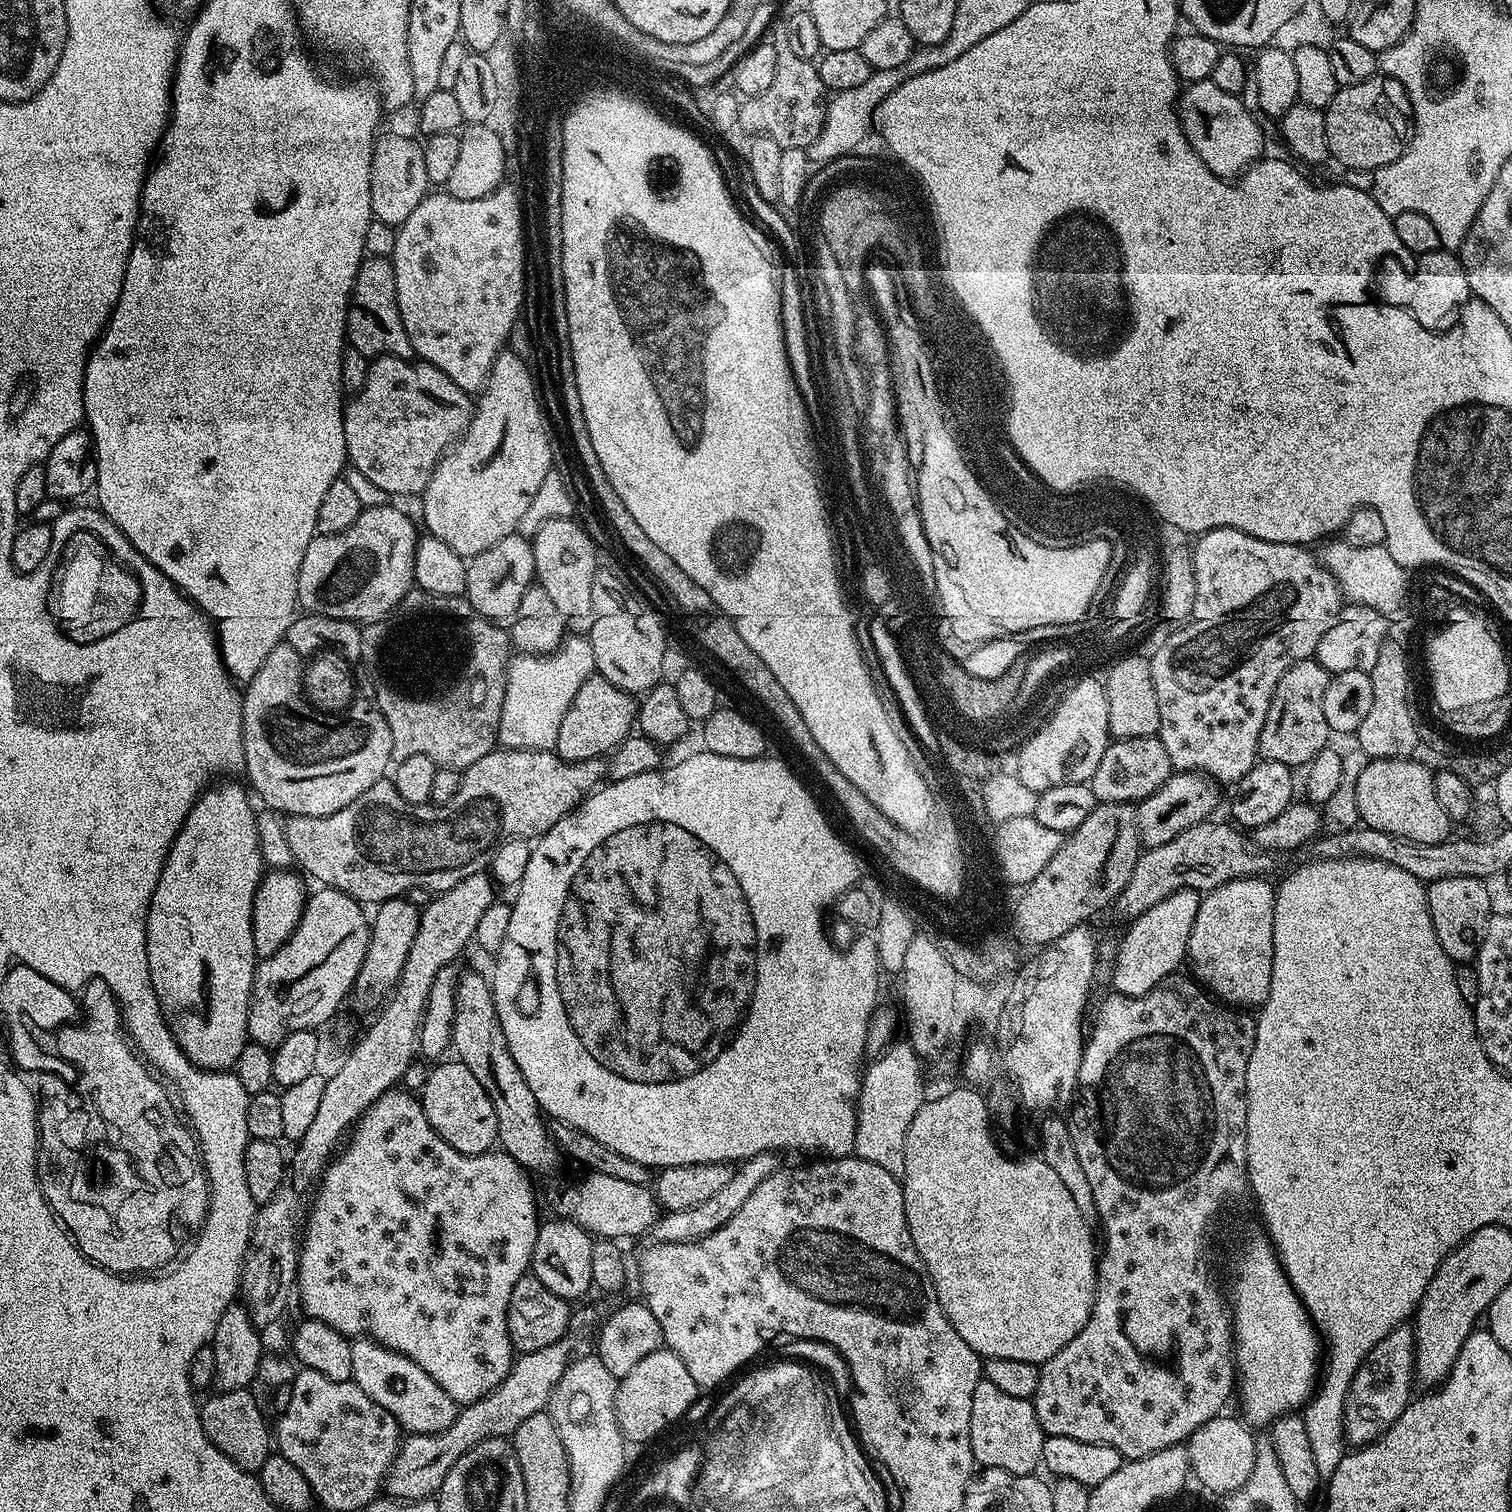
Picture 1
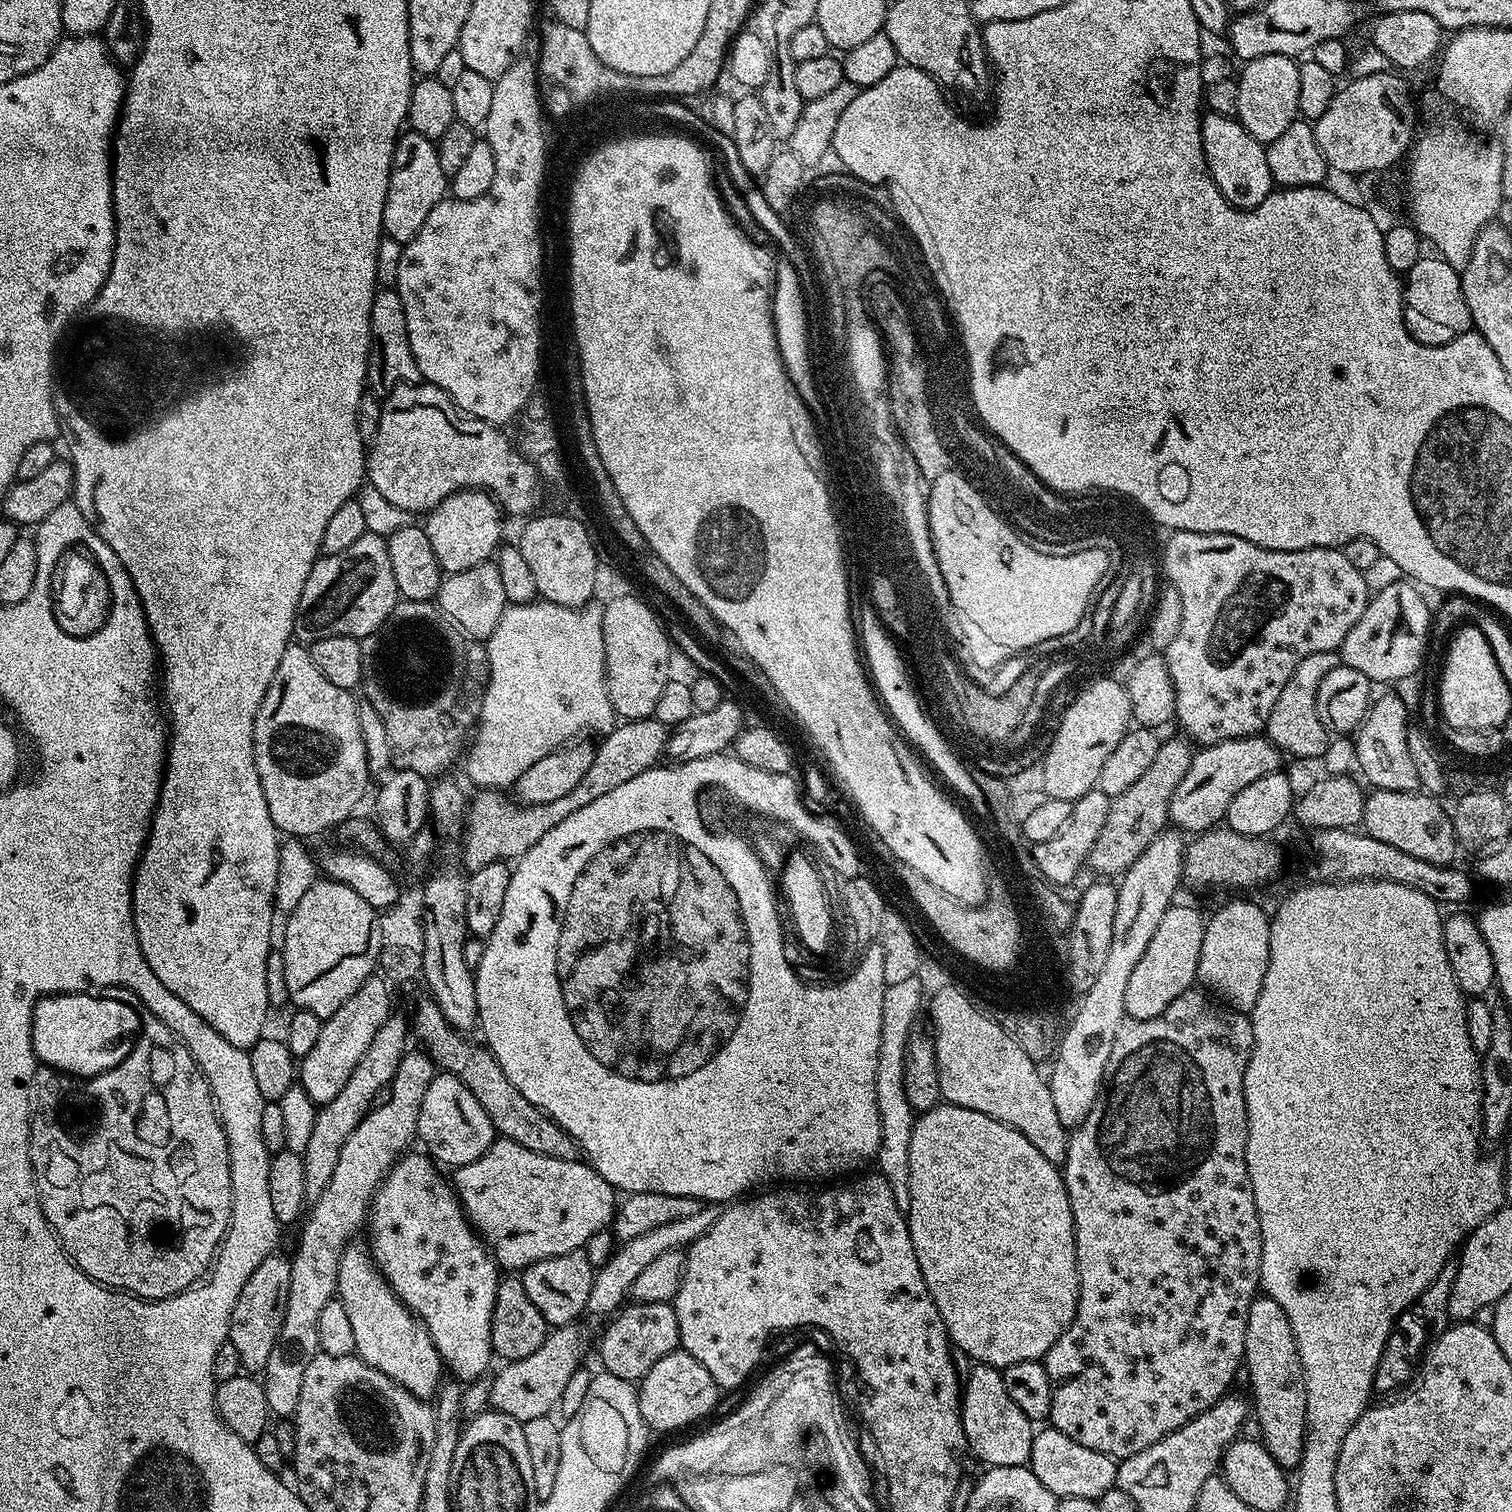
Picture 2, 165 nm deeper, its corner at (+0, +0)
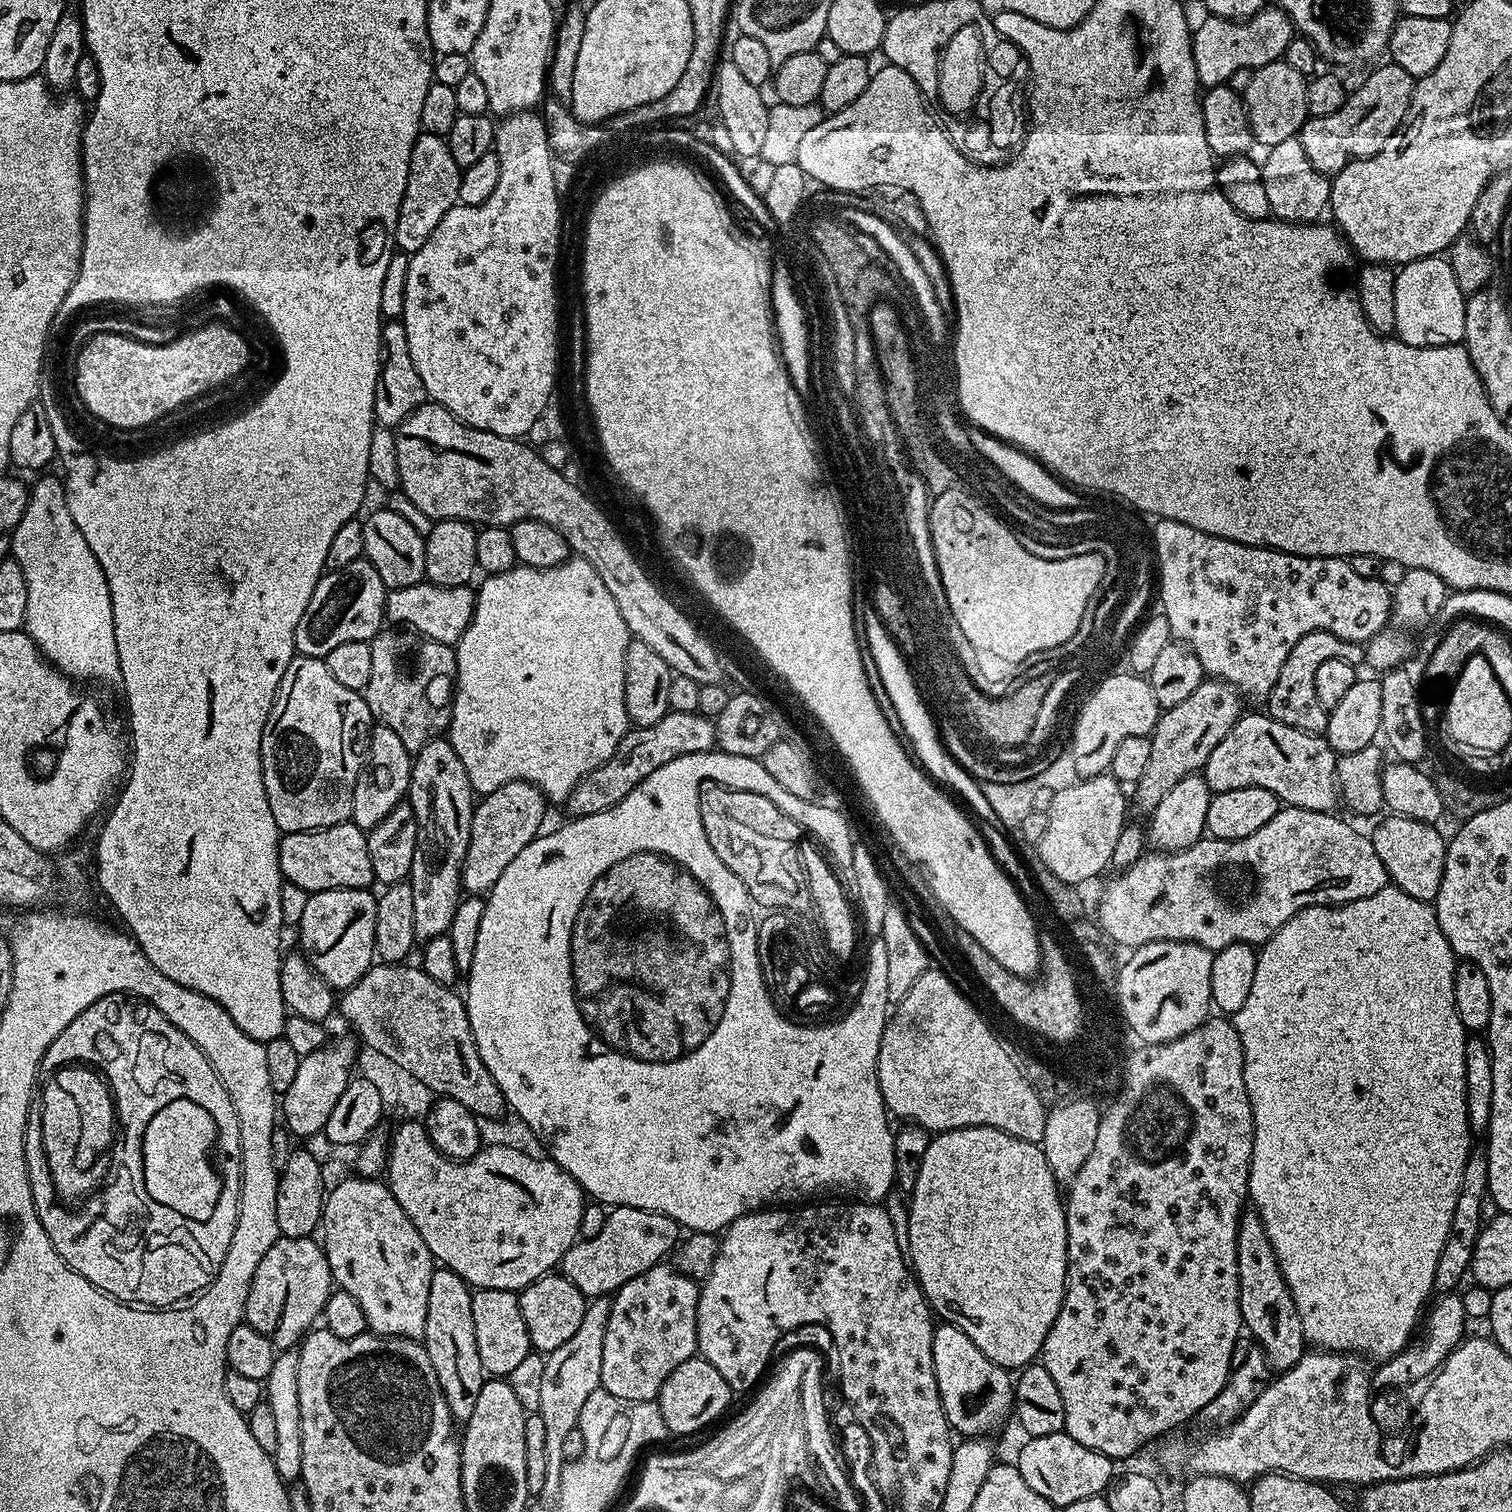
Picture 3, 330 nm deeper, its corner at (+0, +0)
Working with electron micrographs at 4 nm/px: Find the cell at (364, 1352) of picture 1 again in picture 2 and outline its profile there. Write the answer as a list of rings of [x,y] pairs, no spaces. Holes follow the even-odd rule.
[[[349,1243],[342,1254],[338,1270],[338,1286],[336,1287],[336,1296],[342,1302],[346,1314],[350,1314],[354,1346],[356,1347],[355,1355],[359,1356],[362,1362],[374,1366],[374,1370],[382,1370],[382,1374],[386,1374],[386,1378],[398,1382],[419,1400],[431,1401],[442,1383],[442,1377],[440,1377],[442,1361],[438,1350],[424,1323],[398,1299],[396,1292],[389,1286],[384,1275],[377,1268],[371,1251],[363,1243],[360,1243],[361,1245],[356,1243]]]

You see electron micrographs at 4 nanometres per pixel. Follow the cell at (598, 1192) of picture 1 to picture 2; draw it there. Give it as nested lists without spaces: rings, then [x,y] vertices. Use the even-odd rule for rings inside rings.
[[[503,1138],[493,1140],[482,1158],[455,1169],[454,1176],[465,1216],[504,1270],[523,1270],[546,1258],[581,1251],[594,1234],[611,1225],[618,1207],[612,1185],[591,1164],[534,1154]]]

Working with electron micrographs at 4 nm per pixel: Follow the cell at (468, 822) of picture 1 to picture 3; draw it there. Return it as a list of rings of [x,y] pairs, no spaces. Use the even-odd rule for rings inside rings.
[[[668,711],[657,724],[649,728],[633,727],[618,742],[618,750],[610,754],[610,758],[602,766],[598,766],[581,778],[578,786],[568,795],[566,807],[568,816],[589,816],[598,814],[602,810],[610,810],[634,786],[638,786],[658,766],[666,766],[666,762],[674,762],[674,758],[682,758],[686,754],[698,754],[699,752],[710,752],[716,748],[716,726],[709,717],[700,715],[699,712],[673,712]]]

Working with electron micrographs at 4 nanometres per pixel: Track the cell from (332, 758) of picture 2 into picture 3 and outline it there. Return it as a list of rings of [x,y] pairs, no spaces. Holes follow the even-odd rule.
[[[299,654],[292,657],[290,666],[286,666],[286,674],[282,674],[260,743],[266,798],[281,833],[318,831],[351,817],[354,786],[360,777],[362,757],[373,727],[372,712],[363,695],[336,681],[321,657]]]

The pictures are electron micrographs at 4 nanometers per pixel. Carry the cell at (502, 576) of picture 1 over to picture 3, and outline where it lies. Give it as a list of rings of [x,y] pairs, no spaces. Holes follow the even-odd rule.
[[[421,582],[405,588],[393,588],[387,593],[384,614],[392,626],[407,626],[413,632],[434,642],[455,645],[466,634],[476,609],[476,593],[463,583],[443,588],[437,584]],[[392,623],[392,624],[391,624]]]

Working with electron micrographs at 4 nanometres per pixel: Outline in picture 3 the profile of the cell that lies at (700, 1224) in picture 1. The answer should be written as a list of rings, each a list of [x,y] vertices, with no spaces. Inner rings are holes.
[[[598,1296],[589,1299],[585,1303],[582,1322],[579,1324],[577,1332],[567,1342],[562,1342],[562,1346],[558,1346],[558,1350],[547,1353],[544,1361],[542,1395],[538,1398],[538,1406],[540,1407],[538,1414],[542,1418],[543,1424],[546,1425],[546,1482],[542,1482],[540,1496],[543,1499],[548,1499],[548,1502],[555,1501],[560,1489],[562,1470],[566,1463],[564,1447],[567,1446],[568,1439],[571,1436],[573,1439],[574,1433],[577,1431],[580,1415],[582,1414],[582,1406],[586,1406],[586,1398],[590,1398],[590,1394],[594,1394],[594,1390],[600,1387],[600,1379],[602,1378],[602,1342],[606,1342],[606,1322],[611,1309],[612,1301],[609,1297]]]

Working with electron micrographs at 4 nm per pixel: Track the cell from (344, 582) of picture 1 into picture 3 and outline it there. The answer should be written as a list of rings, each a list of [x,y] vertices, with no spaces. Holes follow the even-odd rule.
[[[361,558],[350,562],[350,566],[325,571],[318,586],[314,586],[314,594],[310,594],[310,606],[306,606],[302,622],[298,622],[297,653],[323,658],[341,642],[371,641],[385,623],[385,603],[384,583],[369,560]]]

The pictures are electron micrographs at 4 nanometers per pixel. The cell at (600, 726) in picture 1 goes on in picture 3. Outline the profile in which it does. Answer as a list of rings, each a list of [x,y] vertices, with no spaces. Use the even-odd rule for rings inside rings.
[[[515,780],[498,786],[498,790],[487,793],[484,800],[472,809],[470,822],[470,846],[462,866],[460,882],[463,891],[468,894],[487,894],[491,892],[494,882],[502,878],[502,870],[526,850],[531,840],[541,835],[545,827],[544,815],[550,807],[543,792],[538,791],[530,782]]]

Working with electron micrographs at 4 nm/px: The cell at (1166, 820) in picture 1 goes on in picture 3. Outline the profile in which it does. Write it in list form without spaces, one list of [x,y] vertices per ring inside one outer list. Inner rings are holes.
[[[1261,714],[1261,716],[1241,715],[1240,721],[1237,722],[1232,729],[1226,734],[1226,738],[1222,738],[1222,742],[1218,742],[1218,746],[1214,746],[1214,750],[1210,750],[1210,758],[1206,758],[1202,769],[1204,781],[1207,782],[1208,788],[1213,794],[1217,792],[1225,792],[1226,790],[1242,790],[1243,788],[1261,788],[1262,790],[1270,790],[1270,794],[1274,794],[1280,799],[1281,805],[1290,808],[1305,808],[1306,810],[1314,810],[1315,812],[1332,812],[1335,809],[1337,800],[1338,804],[1338,789],[1336,787],[1336,761],[1337,753],[1332,751],[1327,739],[1323,735],[1315,736],[1309,732],[1298,730],[1294,726],[1286,726],[1286,722],[1278,722],[1273,716]]]

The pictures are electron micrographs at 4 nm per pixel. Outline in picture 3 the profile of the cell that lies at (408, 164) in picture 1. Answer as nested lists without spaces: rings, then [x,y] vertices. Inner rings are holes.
[[[421,131],[410,150],[410,170],[406,178],[406,194],[402,194],[402,206],[398,210],[396,227],[396,248],[411,254],[422,250],[426,238],[434,231],[434,226],[446,218],[446,214],[456,207],[460,195],[460,174],[462,169],[450,155],[447,139]]]

